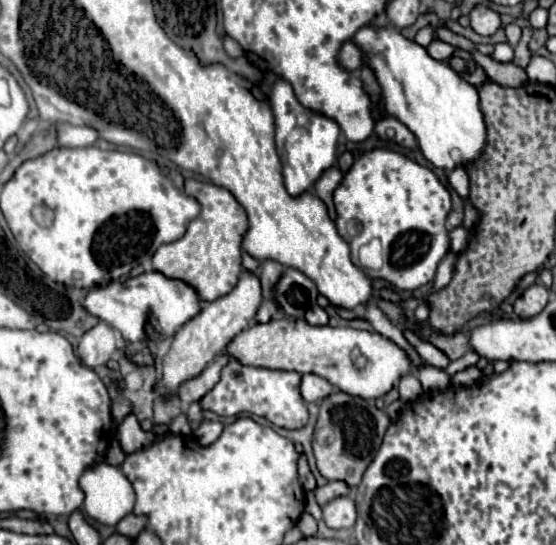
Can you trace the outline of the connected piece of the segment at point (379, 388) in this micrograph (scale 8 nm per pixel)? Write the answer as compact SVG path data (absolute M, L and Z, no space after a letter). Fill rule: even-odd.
M290 317L270 319L268 323L254 323L246 327L226 345L226 353L232 359L240 361L242 365L250 367L286 369L286 371L294 369L298 373L320 375L340 391L346 391L348 395L362 399L384 397L400 381L402 375L416 373L416 367L412 365L406 351L380 333L330 325L314 327L304 319ZM354 347L358 347L362 355L368 359L368 365L364 369L356 369L350 361L350 351Z

